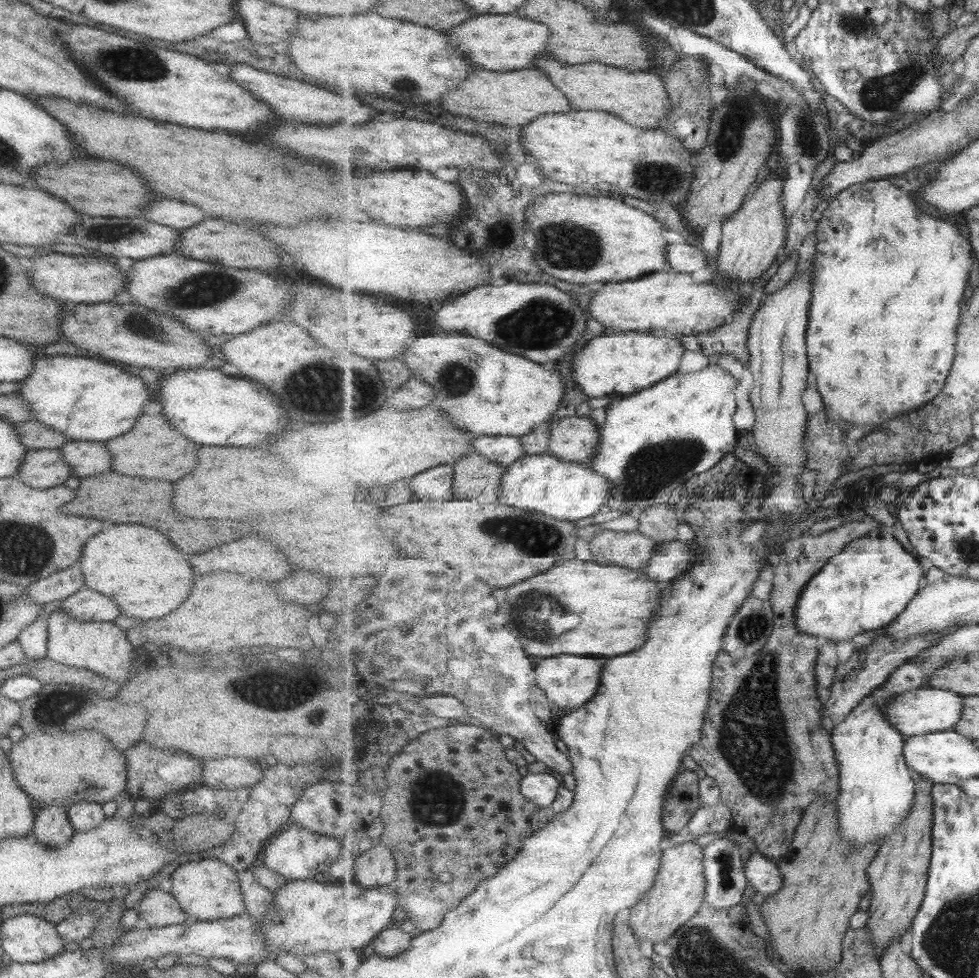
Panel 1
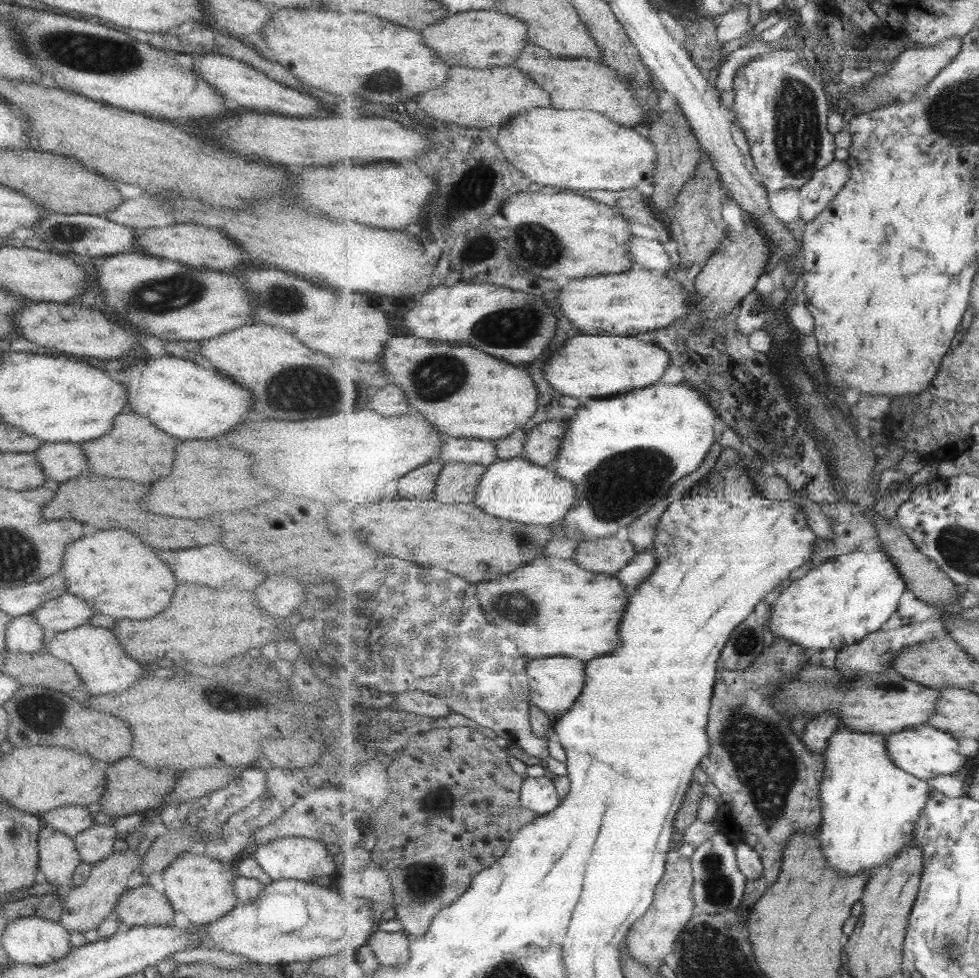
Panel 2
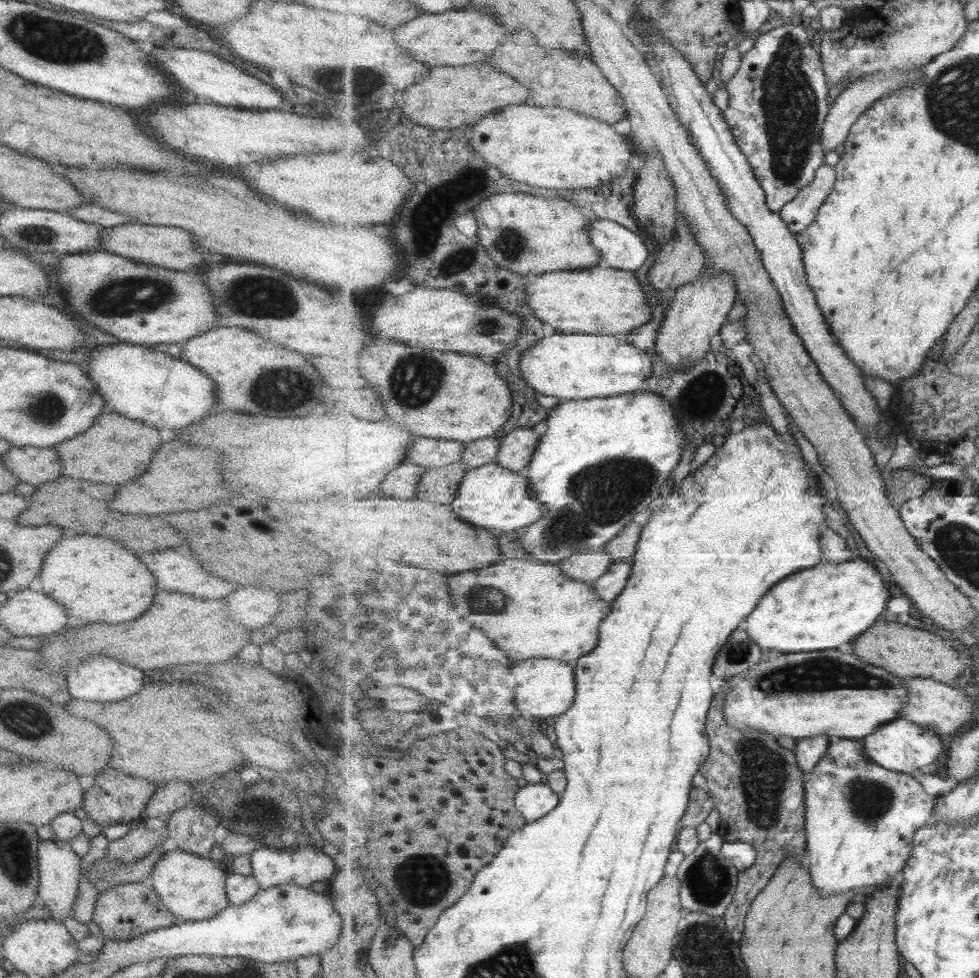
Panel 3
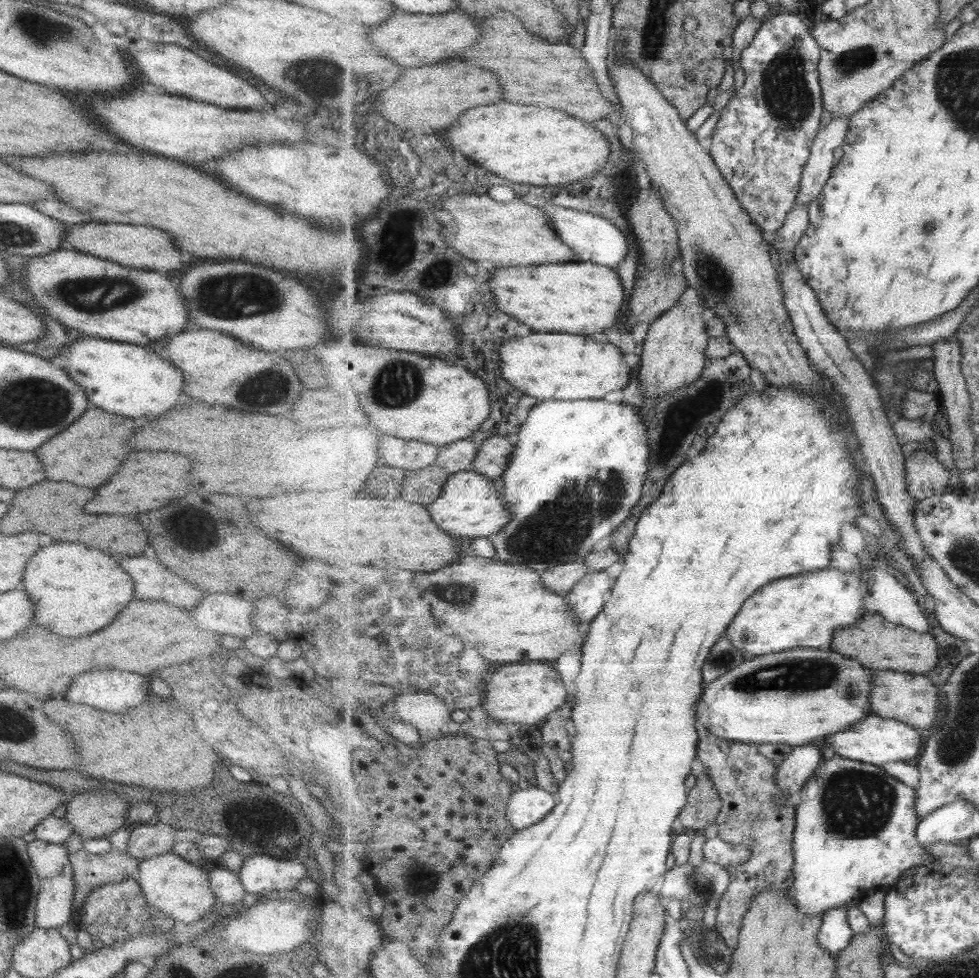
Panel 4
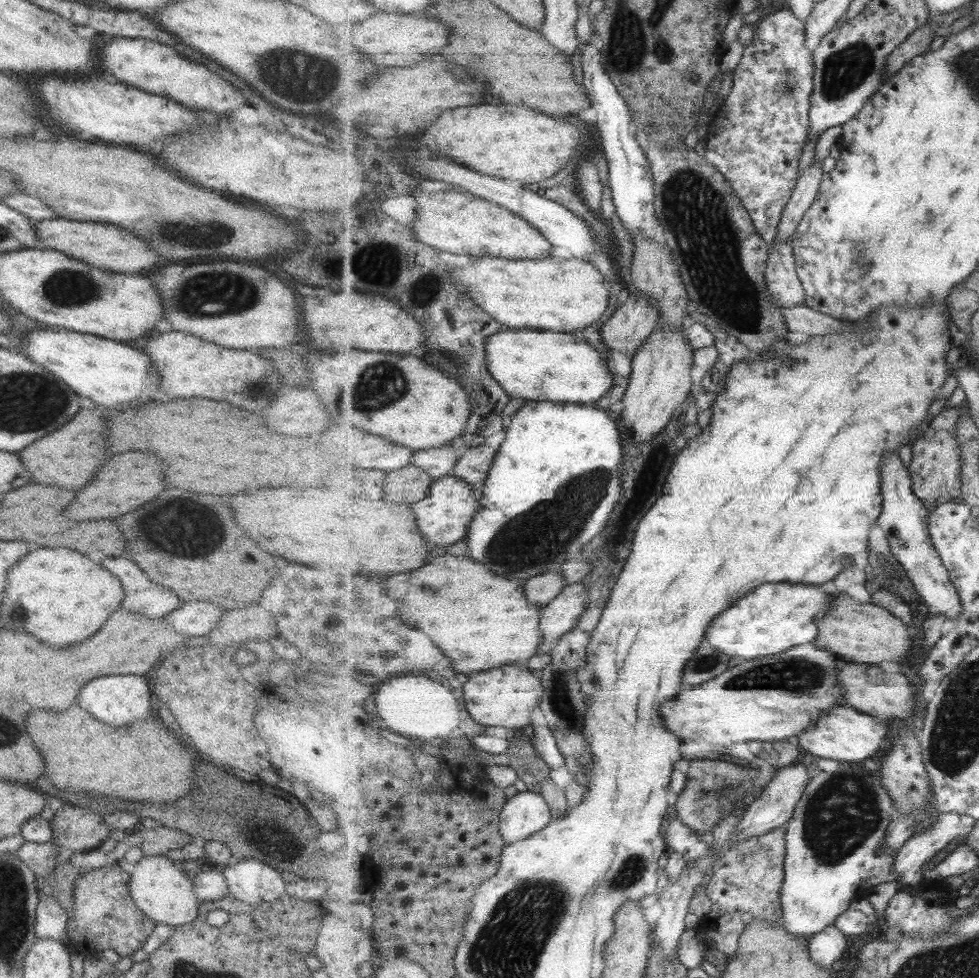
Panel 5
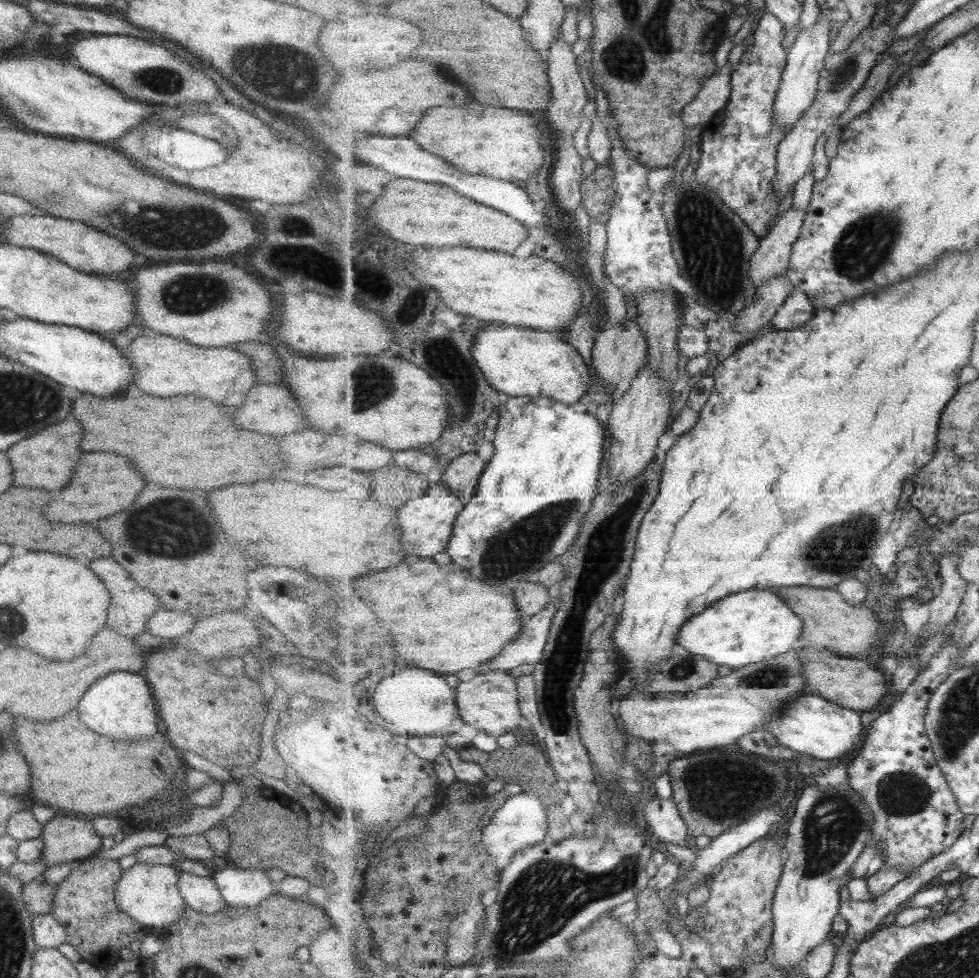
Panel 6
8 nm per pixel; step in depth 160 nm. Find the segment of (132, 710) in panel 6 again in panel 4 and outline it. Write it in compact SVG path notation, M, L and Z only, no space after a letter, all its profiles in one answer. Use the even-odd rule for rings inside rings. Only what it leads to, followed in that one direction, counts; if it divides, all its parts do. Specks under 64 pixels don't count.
M98 668L98 670L90 670L73 678L71 684L66 688L64 699L75 704L87 704L87 706L103 712L121 714L129 708L135 708L137 704L141 704L145 700L147 688L149 688L147 680L150 680L150 678L145 678L140 674Z

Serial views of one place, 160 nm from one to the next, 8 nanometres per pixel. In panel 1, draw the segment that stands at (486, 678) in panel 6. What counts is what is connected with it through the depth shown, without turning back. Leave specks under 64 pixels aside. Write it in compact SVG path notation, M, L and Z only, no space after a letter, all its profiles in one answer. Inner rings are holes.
M559 655L541 659L536 665L536 685L541 687L552 703L564 710L577 710L595 696L602 682L604 659Z

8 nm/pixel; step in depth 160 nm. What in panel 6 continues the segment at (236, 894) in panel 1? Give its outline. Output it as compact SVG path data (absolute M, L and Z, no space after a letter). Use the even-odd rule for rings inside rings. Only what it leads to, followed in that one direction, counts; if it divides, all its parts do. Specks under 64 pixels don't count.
M136 862L131 868L122 871L121 878L115 886L114 901L118 909L137 924L149 930L164 930L175 922L187 908L177 889L178 874L170 864L151 865Z

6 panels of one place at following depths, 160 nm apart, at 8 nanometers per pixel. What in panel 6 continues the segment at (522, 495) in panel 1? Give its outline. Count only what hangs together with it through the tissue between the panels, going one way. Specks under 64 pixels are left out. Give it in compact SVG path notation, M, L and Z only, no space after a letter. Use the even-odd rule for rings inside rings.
M431 483L422 497L407 499L407 502L399 509L398 522L403 549L407 556L429 558L439 552L446 552L454 533L454 522L465 505L466 503L455 495L453 490L442 483Z

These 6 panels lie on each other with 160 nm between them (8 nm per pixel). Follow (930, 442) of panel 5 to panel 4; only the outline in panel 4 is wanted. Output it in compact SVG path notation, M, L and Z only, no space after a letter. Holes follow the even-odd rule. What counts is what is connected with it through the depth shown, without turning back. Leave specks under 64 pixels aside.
M925 447L911 452L906 458L906 469L908 493L918 500L950 490L951 469L937 460L933 448Z

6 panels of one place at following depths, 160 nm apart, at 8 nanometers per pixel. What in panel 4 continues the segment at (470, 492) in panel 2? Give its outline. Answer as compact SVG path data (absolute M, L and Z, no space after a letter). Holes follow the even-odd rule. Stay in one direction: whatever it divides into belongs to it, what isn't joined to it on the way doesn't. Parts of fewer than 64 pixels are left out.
M435 464L416 471L407 471L403 479L402 496L409 502L431 504L443 494L450 474Z

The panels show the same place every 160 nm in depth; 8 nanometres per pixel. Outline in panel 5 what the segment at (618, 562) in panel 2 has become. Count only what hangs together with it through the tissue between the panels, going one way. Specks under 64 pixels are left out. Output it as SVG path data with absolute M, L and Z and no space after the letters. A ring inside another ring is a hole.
M546 572L524 582L526 597L530 602L546 607L560 595L566 584L561 572Z

